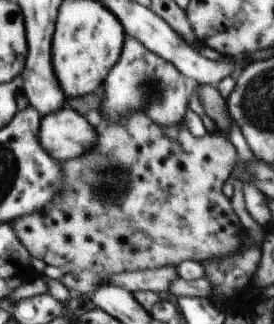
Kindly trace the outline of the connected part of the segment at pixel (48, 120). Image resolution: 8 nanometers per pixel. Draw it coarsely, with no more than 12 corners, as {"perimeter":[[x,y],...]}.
{"perimeter":[[69,105],[41,119],[59,161],[84,155],[97,131]]}

